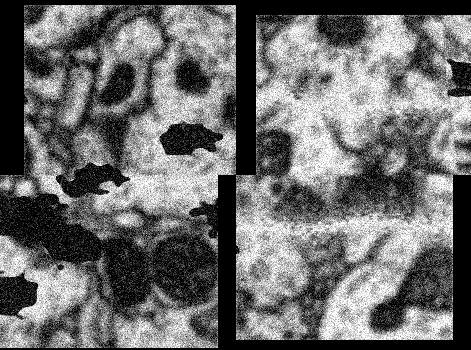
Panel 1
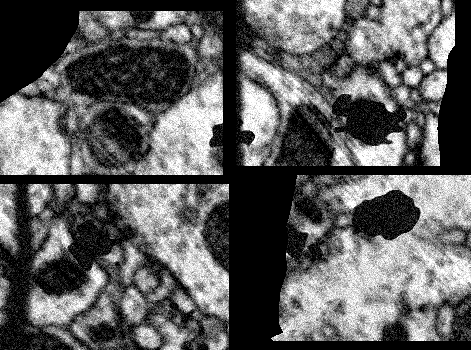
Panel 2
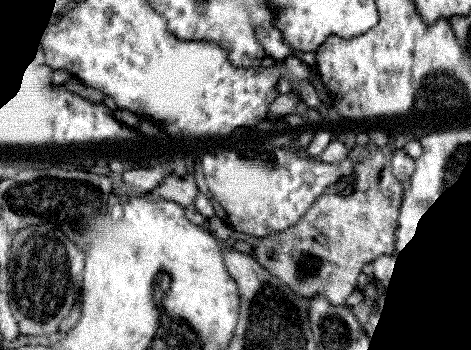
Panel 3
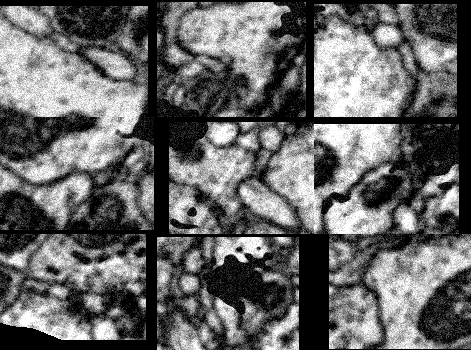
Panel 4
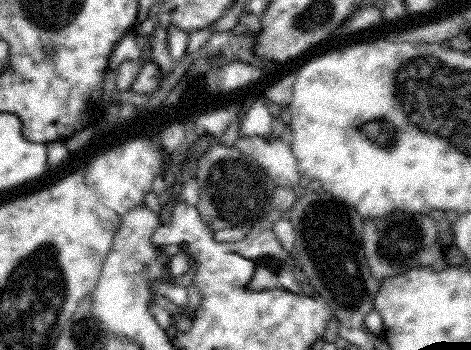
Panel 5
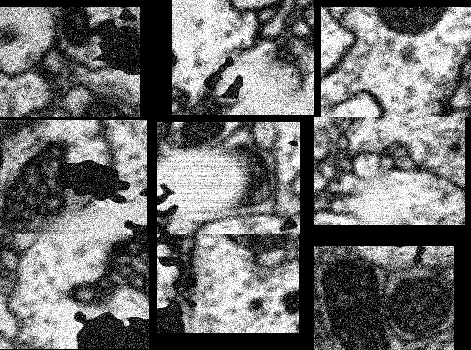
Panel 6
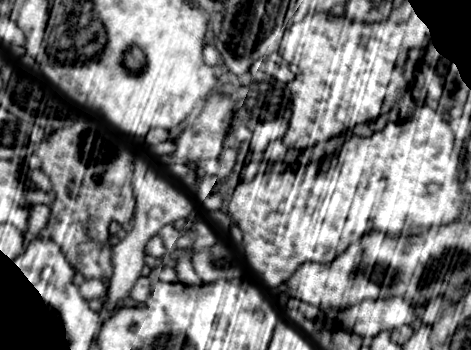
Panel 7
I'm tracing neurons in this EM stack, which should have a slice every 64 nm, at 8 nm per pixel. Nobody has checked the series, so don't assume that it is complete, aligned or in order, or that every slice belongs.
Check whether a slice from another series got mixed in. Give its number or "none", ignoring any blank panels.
none

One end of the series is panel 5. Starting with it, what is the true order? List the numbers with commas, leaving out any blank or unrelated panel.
5, 2, 6, 3, 7, 1, 4

